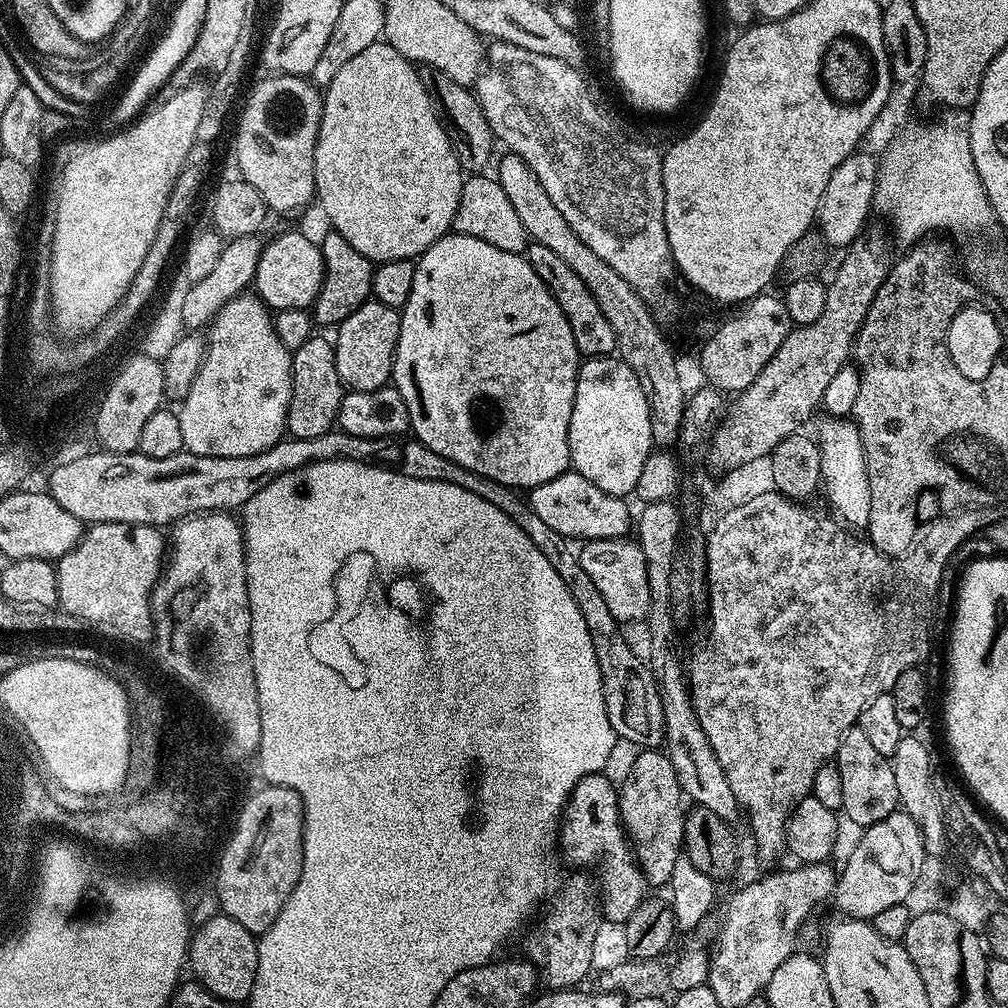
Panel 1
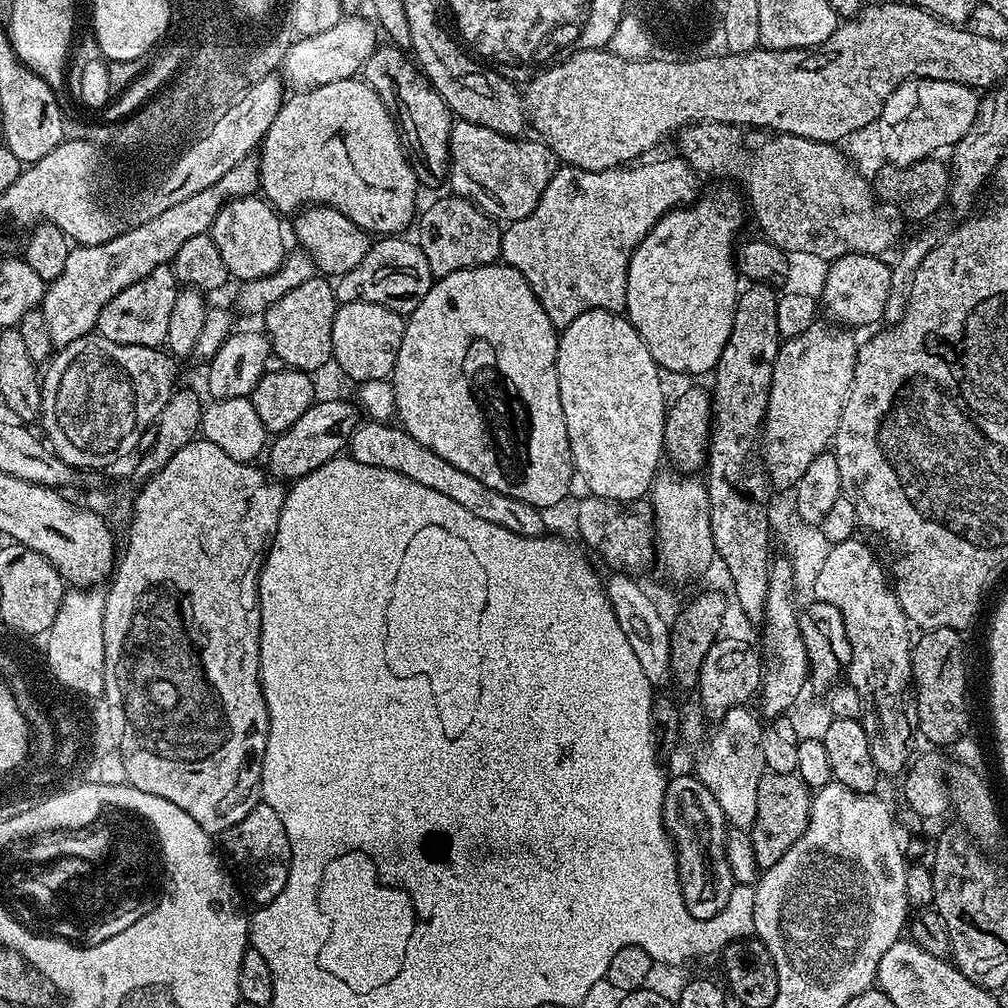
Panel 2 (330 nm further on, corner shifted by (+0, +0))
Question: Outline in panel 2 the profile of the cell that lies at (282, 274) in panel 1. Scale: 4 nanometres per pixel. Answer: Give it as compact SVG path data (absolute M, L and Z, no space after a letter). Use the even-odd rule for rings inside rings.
M259 195L237 196L235 200L222 205L214 218L210 235L214 246L218 246L218 254L222 254L222 262L226 262L226 270L233 281L266 278L266 274L274 274L278 266L282 266L286 255L284 248L284 232L280 229L281 217L267 200Z

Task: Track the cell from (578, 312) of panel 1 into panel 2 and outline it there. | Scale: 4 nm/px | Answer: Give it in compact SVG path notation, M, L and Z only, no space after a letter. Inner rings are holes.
M673 158L673 160L656 160L653 164L644 163L648 162L636 162L631 167L607 168L601 172L569 168L567 166L557 167L556 173L550 178L550 186L546 186L546 190L542 190L542 198L538 198L538 206L534 206L534 210L530 210L530 214L526 214L526 218L518 218L511 221L501 231L500 260L511 266L514 270L518 270L518 274L522 274L522 278L526 278L526 282L530 282L530 290L534 290L534 298L538 298L542 310L546 310L546 318L550 318L550 322L557 330L570 326L570 322L574 322L574 318L578 318L578 314L586 314L590 310L623 313L626 309L628 267L630 266L630 258L634 254L634 250L644 241L646 234L650 234L652 227L667 212L672 211L673 208L685 207L697 199L696 180L698 180L698 173L685 160Z

